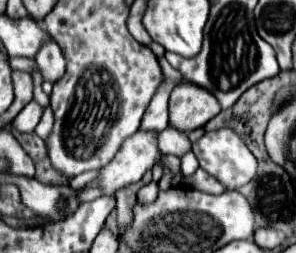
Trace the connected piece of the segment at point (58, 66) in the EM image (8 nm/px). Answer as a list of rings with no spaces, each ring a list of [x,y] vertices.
[[[46,38],[40,52],[36,54],[36,62],[42,70],[44,80],[50,80],[50,82],[56,82],[64,74],[64,68],[66,68],[66,58],[60,46],[56,46],[52,38]]]

